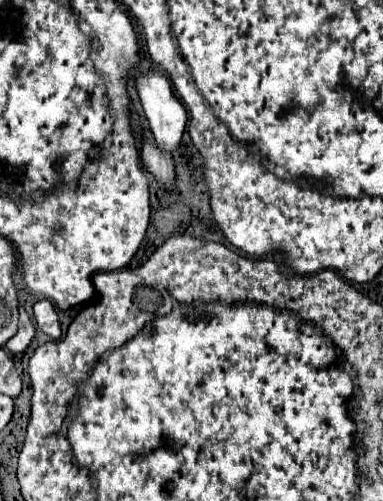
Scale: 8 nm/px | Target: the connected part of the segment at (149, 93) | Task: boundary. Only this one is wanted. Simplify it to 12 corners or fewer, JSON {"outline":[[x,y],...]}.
{"outline":[[147,69],[135,87],[161,149],[177,149],[187,111],[169,79]]}

